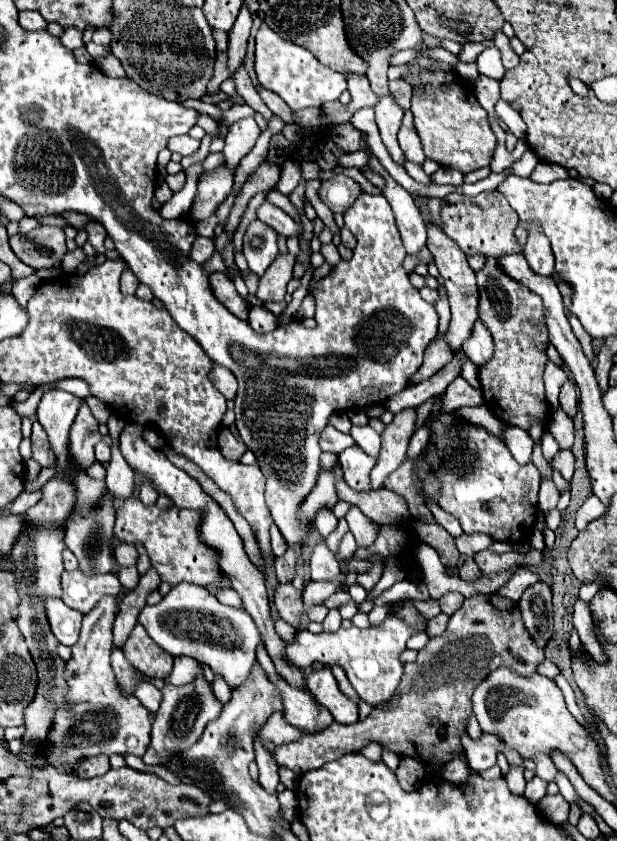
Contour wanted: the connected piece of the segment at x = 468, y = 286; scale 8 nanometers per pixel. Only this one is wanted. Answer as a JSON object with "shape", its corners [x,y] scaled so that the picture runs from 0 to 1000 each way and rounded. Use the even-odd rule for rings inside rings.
{"shape":[[[692,266],[692,295],[699,300],[712,325],[720,331],[720,340],[724,345],[726,357],[729,361],[731,379],[724,392],[724,411],[731,419],[747,416],[750,407],[763,400],[767,395],[767,385],[776,378],[773,364],[776,364],[776,347],[773,347],[773,333],[770,333],[770,323],[760,319],[757,314],[757,304],[750,302],[750,297],[705,266]]]}

